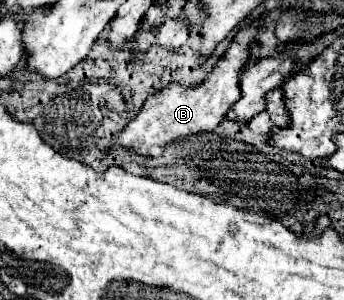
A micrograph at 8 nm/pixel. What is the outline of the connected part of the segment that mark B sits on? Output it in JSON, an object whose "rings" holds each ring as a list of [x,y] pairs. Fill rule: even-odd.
{"rings":[[[259,23],[243,27],[237,33],[237,37],[233,39],[233,43],[229,45],[227,53],[219,59],[219,63],[215,65],[215,69],[211,71],[211,75],[207,77],[205,83],[201,83],[193,89],[183,89],[181,85],[171,83],[165,89],[161,89],[161,93],[149,97],[149,101],[145,101],[145,105],[141,107],[137,117],[131,123],[127,123],[125,129],[113,137],[113,141],[109,143],[109,149],[125,147],[129,151],[135,151],[137,155],[151,157],[151,151],[149,151],[151,147],[165,147],[187,135],[215,131],[215,127],[225,119],[229,107],[239,97],[237,81],[247,63],[249,45],[255,39],[257,31],[259,31]]]}

